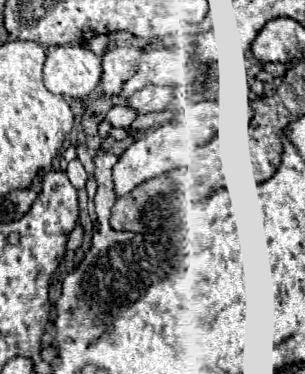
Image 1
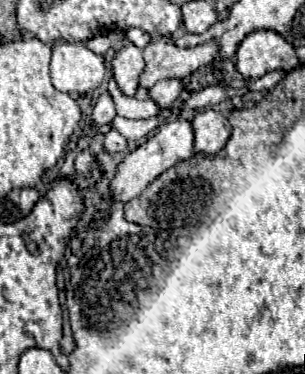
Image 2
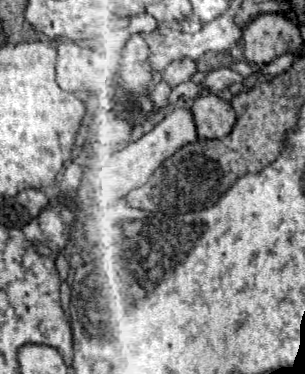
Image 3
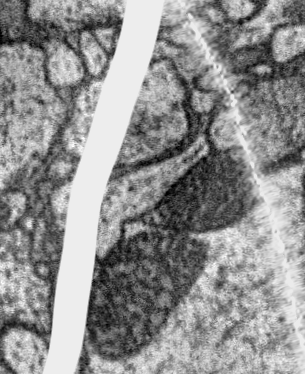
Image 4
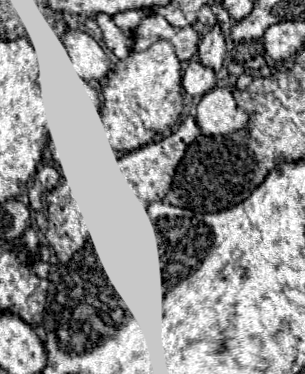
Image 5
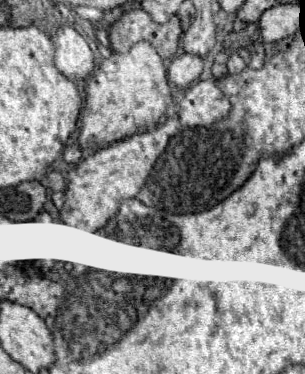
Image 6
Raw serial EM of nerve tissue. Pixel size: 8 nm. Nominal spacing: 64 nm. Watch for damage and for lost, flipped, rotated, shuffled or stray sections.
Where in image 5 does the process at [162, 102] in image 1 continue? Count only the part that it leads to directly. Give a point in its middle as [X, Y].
[211, 54]

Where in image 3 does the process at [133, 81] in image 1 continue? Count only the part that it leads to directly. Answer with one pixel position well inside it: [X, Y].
[169, 45]

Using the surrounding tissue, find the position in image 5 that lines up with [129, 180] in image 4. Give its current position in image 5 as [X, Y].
[135, 162]

